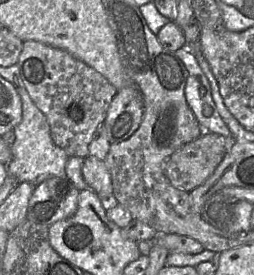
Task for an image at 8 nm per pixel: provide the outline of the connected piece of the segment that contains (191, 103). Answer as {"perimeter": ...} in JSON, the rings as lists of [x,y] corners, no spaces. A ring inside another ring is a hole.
{"perimeter":[[[188,46],[175,51],[184,63],[189,76],[185,85],[185,98],[189,108],[204,133],[216,133],[231,136],[213,101],[208,78],[204,75],[195,55]]]}

